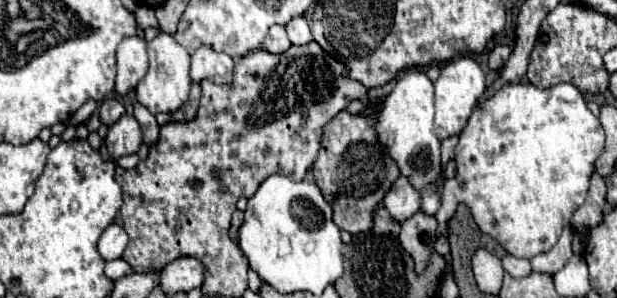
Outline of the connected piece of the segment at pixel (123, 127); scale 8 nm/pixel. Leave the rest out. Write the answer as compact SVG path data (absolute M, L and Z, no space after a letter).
M122 116L116 124L108 128L106 136L106 148L112 160L118 160L126 154L136 154L138 146L142 144L142 130L134 116Z

